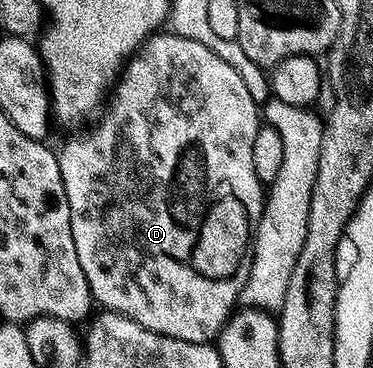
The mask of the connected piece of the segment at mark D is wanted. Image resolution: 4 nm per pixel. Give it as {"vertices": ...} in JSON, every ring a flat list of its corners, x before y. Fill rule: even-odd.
{"vertices":[[153,33,143,47,125,62,124,70,120,72,119,80,107,100,106,110,99,119,100,124,93,131,74,136,58,151,66,201,70,205,74,249,78,249,78,265,82,265,82,273,86,273,93,300,101,308,130,317,138,321,138,325,159,335,191,343,212,343,240,303,240,294,250,277,256,226,264,211,266,191,254,173,254,137,262,125,261,108,250,97,242,78,226,61,218,57,218,53,189,37]]}

